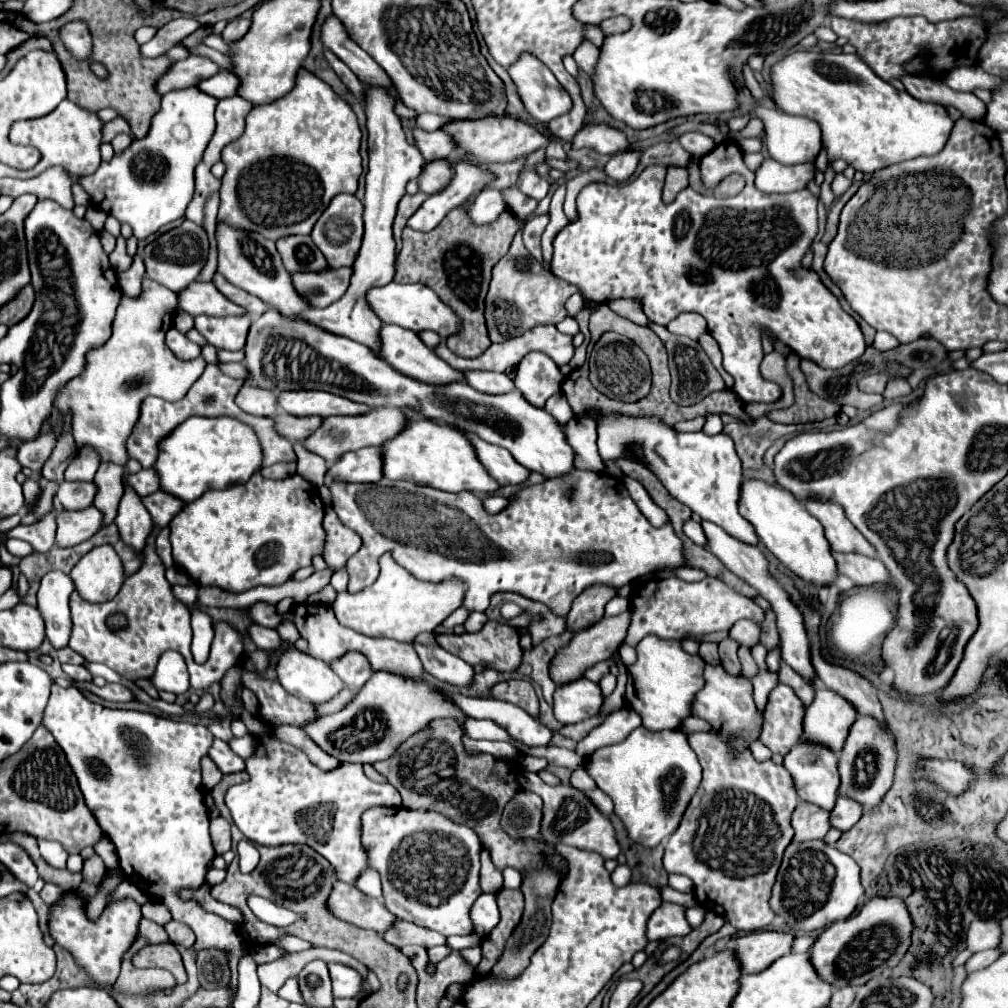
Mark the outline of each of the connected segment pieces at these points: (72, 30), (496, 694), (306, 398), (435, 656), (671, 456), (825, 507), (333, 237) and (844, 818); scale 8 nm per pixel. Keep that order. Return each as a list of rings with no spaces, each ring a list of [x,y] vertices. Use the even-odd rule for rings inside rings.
[[[67,24],[61,28],[61,38],[65,46],[75,54],[75,58],[83,60],[91,54],[91,34],[85,24]]]
[[[507,680],[507,682],[495,684],[491,688],[491,698],[509,700],[509,702],[521,706],[533,718],[539,716],[539,700],[537,700],[537,694],[535,694],[531,682],[527,682],[527,680]]]
[[[291,390],[279,392],[277,396],[281,410],[291,416],[345,416],[345,414],[365,414],[369,406],[357,406],[347,398],[319,392],[319,390]]]
[[[413,642],[413,648],[415,648],[417,656],[421,658],[423,668],[431,676],[435,676],[447,684],[453,684],[453,686],[471,684],[473,668],[467,662],[463,662],[461,658],[457,658],[455,654],[443,650],[441,646],[423,646],[417,642]]]
[[[603,414],[597,418],[597,446],[603,460],[629,458],[631,448],[639,446],[641,462],[659,478],[667,492],[697,512],[703,520],[711,520],[725,532],[741,538],[741,542],[757,544],[757,534],[741,518],[737,510],[737,498],[741,492],[741,462],[735,454],[733,440],[727,434],[707,436],[703,432],[683,434],[675,432],[657,416],[623,416],[623,414]]]
[[[809,498],[809,500],[805,500],[805,508],[813,518],[817,518],[821,522],[831,550],[837,550],[837,552],[853,550],[853,552],[859,552],[865,556],[877,556],[875,548],[847,520],[843,506],[839,506],[835,502]]]
[[[339,194],[333,198],[329,208],[321,214],[317,220],[313,232],[311,232],[313,242],[317,248],[325,254],[329,268],[341,268],[341,266],[353,266],[357,252],[361,248],[361,238],[363,238],[363,204],[351,194]]]
[[[837,796],[837,804],[831,810],[831,826],[845,832],[861,818],[861,814],[863,814],[863,808],[859,802],[847,796]]]

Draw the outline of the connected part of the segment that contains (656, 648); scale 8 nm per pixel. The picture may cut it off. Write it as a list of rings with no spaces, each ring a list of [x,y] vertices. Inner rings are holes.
[[[643,638],[637,644],[637,660],[627,666],[625,704],[643,718],[643,726],[651,732],[679,730],[683,720],[691,716],[691,704],[695,694],[705,686],[703,680],[705,662],[699,656],[691,656],[681,648],[679,640]]]

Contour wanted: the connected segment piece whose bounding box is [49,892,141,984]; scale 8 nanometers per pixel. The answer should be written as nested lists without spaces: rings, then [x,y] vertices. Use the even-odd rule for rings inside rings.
[[[69,892],[59,902],[53,904],[53,918],[51,918],[49,932],[53,934],[53,938],[59,936],[57,944],[69,950],[75,956],[77,964],[83,966],[97,982],[113,984],[119,976],[121,956],[137,936],[139,920],[141,920],[141,906],[135,904],[133,900],[121,900],[121,902],[109,904],[103,910],[101,918],[97,922],[91,922],[85,916],[83,898],[79,898],[75,892]],[[61,936],[67,936],[67,938],[61,938]]]

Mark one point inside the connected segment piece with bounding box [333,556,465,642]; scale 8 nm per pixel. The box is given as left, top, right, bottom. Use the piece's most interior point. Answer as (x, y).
(399, 606)

